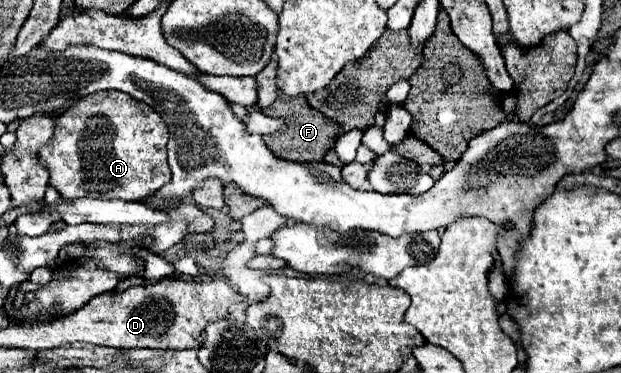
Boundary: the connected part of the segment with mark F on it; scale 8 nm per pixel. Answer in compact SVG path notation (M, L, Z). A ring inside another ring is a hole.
M280 92L276 104L272 104L268 108L260 108L258 104L254 104L254 108L260 110L262 114L266 114L266 116L284 118L286 120L286 126L280 132L264 136L264 144L276 156L282 156L282 160L290 160L290 162L324 162L326 152L332 150L336 138L344 134L340 124L336 124L334 120L328 120L318 110L314 110L306 102L304 96L286 96L284 92Z

